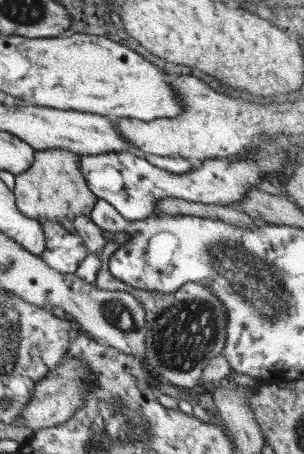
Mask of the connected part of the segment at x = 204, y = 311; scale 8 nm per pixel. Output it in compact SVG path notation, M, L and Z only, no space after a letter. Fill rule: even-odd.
M189 282L173 293L131 291L144 307L148 328L145 339L150 370L181 389L193 388L205 367L224 350L227 341L227 314L217 296L200 283Z

